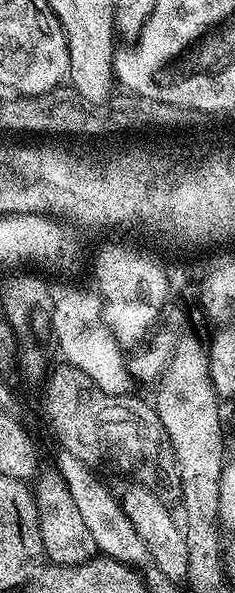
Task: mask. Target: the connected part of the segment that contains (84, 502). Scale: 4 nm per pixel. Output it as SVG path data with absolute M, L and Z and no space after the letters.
M59 448L56 453L57 468L55 470L75 499L79 514L82 514L87 528L91 530L99 552L105 558L118 560L136 569L148 567L151 562L147 546L140 539L140 535L136 533L136 529L132 527L132 523L128 521L119 498L116 495L113 496L101 479L92 471L94 469L91 464L83 462L82 459L62 448Z

